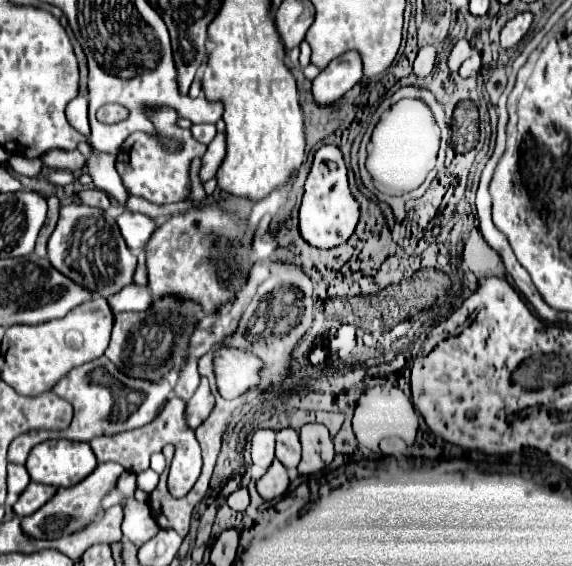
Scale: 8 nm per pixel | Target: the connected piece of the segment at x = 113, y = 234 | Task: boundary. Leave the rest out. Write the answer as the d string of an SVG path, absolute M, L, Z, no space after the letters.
M69 204L61 208L59 222L47 244L47 258L55 270L101 298L109 298L131 284L137 266L137 258L127 248L117 222L103 210L85 204Z

